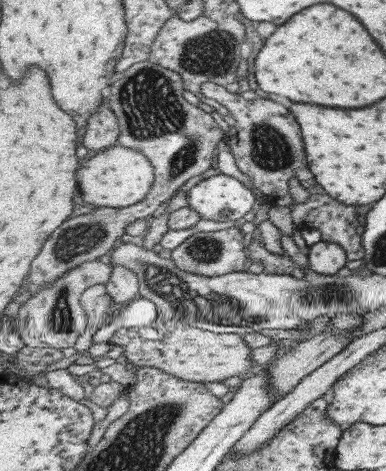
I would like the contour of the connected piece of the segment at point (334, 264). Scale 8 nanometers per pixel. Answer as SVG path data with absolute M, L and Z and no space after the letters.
M324 238L308 247L307 254L310 268L321 275L340 272L349 260L347 252L339 243L326 241Z

